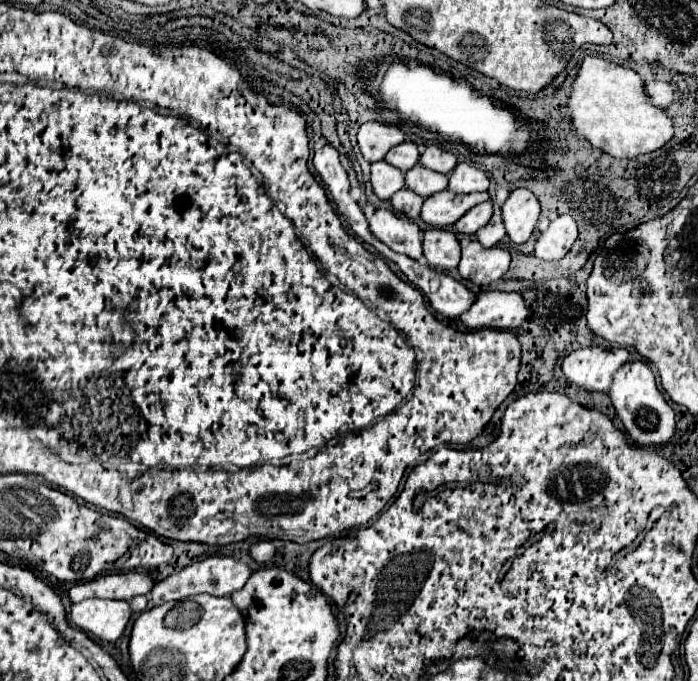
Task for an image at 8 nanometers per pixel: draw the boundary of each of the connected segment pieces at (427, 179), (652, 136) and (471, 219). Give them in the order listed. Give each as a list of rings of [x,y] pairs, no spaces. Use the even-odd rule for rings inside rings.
[[[416,164],[412,170],[406,172],[406,188],[420,194],[422,198],[428,198],[436,192],[446,190],[448,186],[448,176],[440,172],[432,172],[424,168],[422,164]]]
[[[586,56],[576,80],[572,82],[572,90],[566,102],[566,108],[570,112],[570,122],[574,126],[574,130],[584,136],[594,148],[614,156],[614,158],[634,158],[646,152],[654,152],[658,148],[662,148],[674,134],[674,126],[672,120],[666,116],[664,110],[656,108],[654,104],[650,104],[646,92],[644,92],[644,80],[630,68],[622,68],[606,58],[598,58],[598,56]]]
[[[486,200],[486,202],[480,202],[478,206],[470,208],[470,210],[454,224],[454,228],[456,228],[458,232],[464,232],[464,234],[474,234],[478,228],[482,228],[482,226],[488,224],[490,216],[492,216],[492,202]]]

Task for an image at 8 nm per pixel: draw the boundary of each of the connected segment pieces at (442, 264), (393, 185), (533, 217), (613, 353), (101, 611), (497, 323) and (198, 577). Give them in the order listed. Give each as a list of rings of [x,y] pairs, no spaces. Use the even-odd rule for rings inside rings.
[[[430,228],[424,232],[424,256],[432,268],[452,270],[460,262],[460,242],[448,230]]]
[[[380,160],[372,164],[372,190],[380,200],[392,198],[400,188],[404,188],[404,172]]]
[[[526,188],[512,190],[502,206],[508,238],[514,244],[524,244],[536,226],[538,214],[540,214],[540,204],[530,190]]]
[[[588,346],[570,352],[562,362],[562,372],[570,384],[592,392],[610,392],[612,376],[630,360],[626,348]]]
[[[82,600],[72,604],[70,618],[72,622],[84,630],[94,634],[100,640],[114,642],[124,632],[130,620],[130,606],[122,600]]]
[[[486,290],[476,296],[474,306],[460,316],[468,328],[498,328],[514,330],[528,316],[524,300],[518,292]]]
[[[210,556],[202,562],[194,562],[186,568],[182,568],[180,572],[164,578],[162,582],[158,582],[152,590],[150,590],[150,600],[154,604],[164,604],[164,602],[170,602],[170,600],[182,600],[182,598],[188,598],[192,594],[210,594],[210,596],[230,596],[234,590],[240,590],[248,576],[252,574],[252,570],[242,564],[242,562],[236,562],[232,558],[220,558],[220,556]]]

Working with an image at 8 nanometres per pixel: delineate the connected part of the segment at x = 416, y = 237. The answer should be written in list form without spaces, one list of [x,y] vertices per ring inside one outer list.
[[[376,210],[370,218],[370,232],[398,254],[406,254],[414,260],[422,258],[420,228],[404,216],[396,216],[390,210]]]

